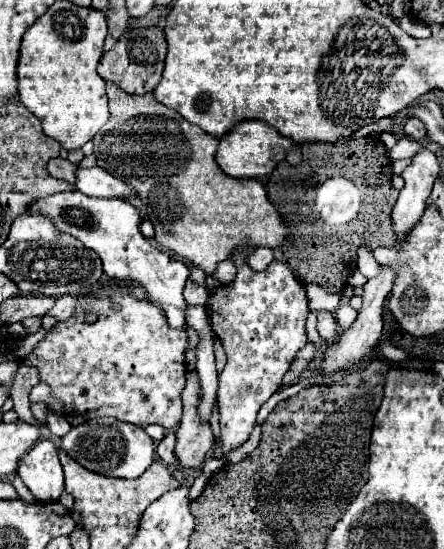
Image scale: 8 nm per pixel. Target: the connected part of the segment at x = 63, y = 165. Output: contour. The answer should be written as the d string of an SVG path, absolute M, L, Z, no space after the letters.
M53 158L53 160L49 160L47 172L49 172L53 178L65 180L65 182L69 182L71 186L75 186L75 172L77 172L77 166L71 164L69 160L63 160L63 158Z

